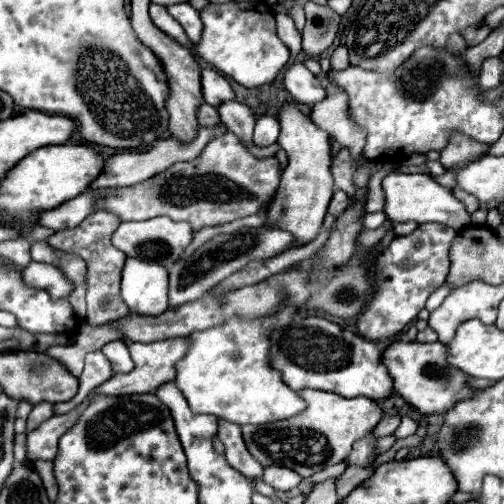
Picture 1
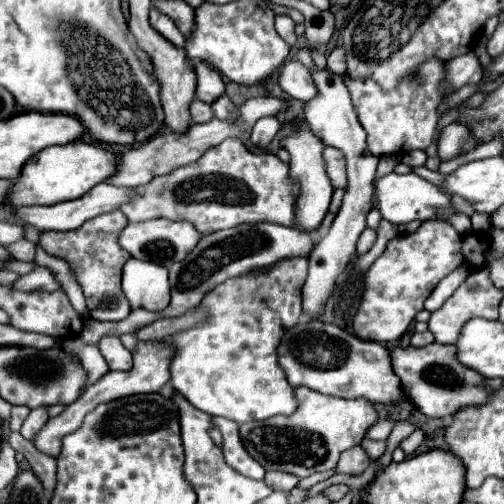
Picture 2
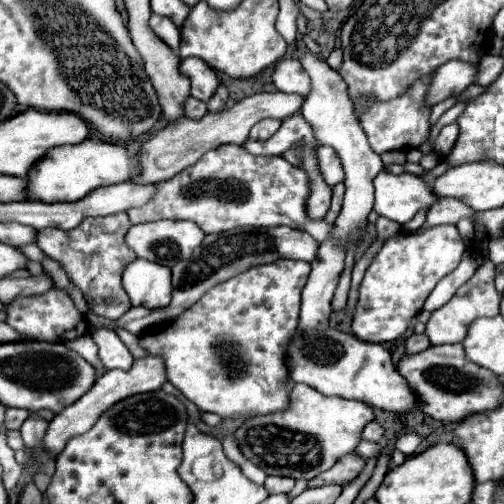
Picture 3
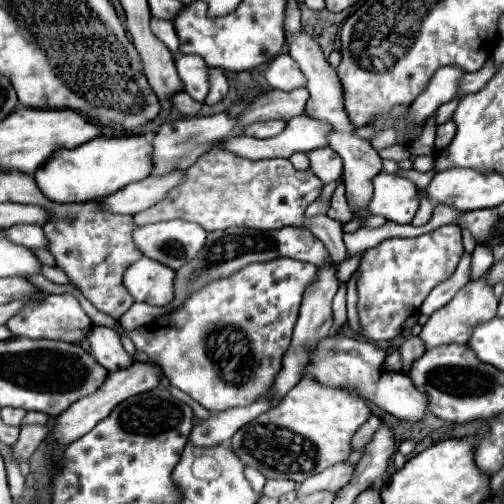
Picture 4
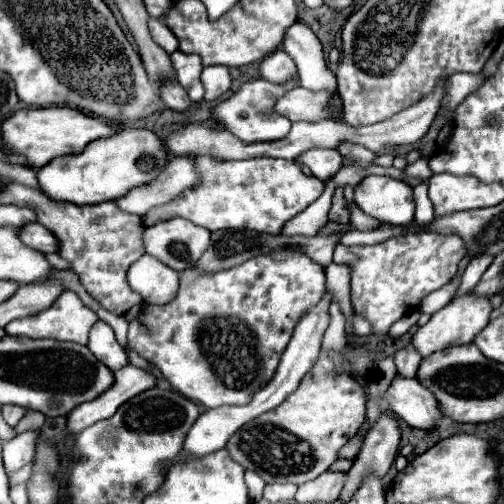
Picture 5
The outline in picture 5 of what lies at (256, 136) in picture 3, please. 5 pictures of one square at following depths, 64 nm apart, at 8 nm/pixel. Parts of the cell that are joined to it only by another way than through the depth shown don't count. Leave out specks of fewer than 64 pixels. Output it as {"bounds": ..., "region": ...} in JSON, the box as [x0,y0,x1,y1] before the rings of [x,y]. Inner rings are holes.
{"bounds":[210,78,298,144],"region":[[[264,78],[258,80],[248,80],[242,84],[242,88],[238,92],[234,92],[228,100],[220,102],[218,106],[212,108],[210,118],[214,122],[218,122],[224,130],[232,132],[238,140],[246,142],[246,144],[254,144],[254,142],[272,142],[272,140],[280,140],[284,136],[288,136],[292,122],[286,116],[280,116],[274,110],[274,104],[278,98],[282,98],[288,90],[292,90],[298,82],[296,80],[288,80],[286,84],[272,84]]]}

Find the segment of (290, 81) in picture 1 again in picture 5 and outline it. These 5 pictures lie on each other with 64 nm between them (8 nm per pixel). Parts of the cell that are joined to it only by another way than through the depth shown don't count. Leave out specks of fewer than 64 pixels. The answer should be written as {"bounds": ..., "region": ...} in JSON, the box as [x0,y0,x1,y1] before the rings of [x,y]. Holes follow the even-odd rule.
{"bounds":[260,50,296,84],"region":[[[274,50],[260,62],[260,74],[266,80],[272,80],[274,84],[284,84],[292,76],[296,76],[296,64],[284,50]]]}

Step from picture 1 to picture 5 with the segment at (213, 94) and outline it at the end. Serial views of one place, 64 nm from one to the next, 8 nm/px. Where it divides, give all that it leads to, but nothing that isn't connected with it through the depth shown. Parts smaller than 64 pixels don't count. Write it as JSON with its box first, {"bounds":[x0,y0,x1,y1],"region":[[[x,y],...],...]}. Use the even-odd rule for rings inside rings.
{"bounds":[170,50,204,102],"region":[[[176,50],[170,54],[170,62],[172,62],[172,68],[176,72],[176,80],[184,86],[190,100],[200,102],[204,96],[204,88],[200,82],[200,74],[202,74],[204,66],[200,62],[200,56],[184,54],[184,52]]]}

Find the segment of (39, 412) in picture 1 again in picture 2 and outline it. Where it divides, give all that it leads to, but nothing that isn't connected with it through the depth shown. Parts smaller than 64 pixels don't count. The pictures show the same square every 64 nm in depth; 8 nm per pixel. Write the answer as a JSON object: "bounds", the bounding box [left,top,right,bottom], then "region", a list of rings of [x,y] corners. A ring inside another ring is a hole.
{"bounds":[20,408,48,440],"region":[[[36,408],[30,412],[30,416],[26,418],[26,422],[22,424],[22,430],[20,434],[26,438],[26,440],[32,440],[36,436],[36,432],[40,432],[40,428],[48,422],[48,414],[46,414],[46,408]]]}

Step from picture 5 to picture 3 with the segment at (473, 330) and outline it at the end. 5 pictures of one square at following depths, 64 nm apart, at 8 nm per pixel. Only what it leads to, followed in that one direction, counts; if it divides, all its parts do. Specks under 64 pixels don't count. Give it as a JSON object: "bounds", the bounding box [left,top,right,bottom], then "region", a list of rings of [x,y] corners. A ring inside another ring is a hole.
{"bounds":[424,262,500,346],"region":[[[486,262],[484,266],[480,266],[476,270],[476,274],[458,288],[458,292],[452,296],[452,300],[448,304],[444,304],[442,308],[438,308],[436,312],[432,312],[424,334],[428,336],[430,344],[438,346],[438,344],[454,344],[454,342],[462,342],[464,336],[468,334],[468,326],[476,320],[476,318],[492,318],[498,314],[498,306],[500,306],[500,294],[494,288],[494,276],[496,276],[496,266],[492,262]]]}

